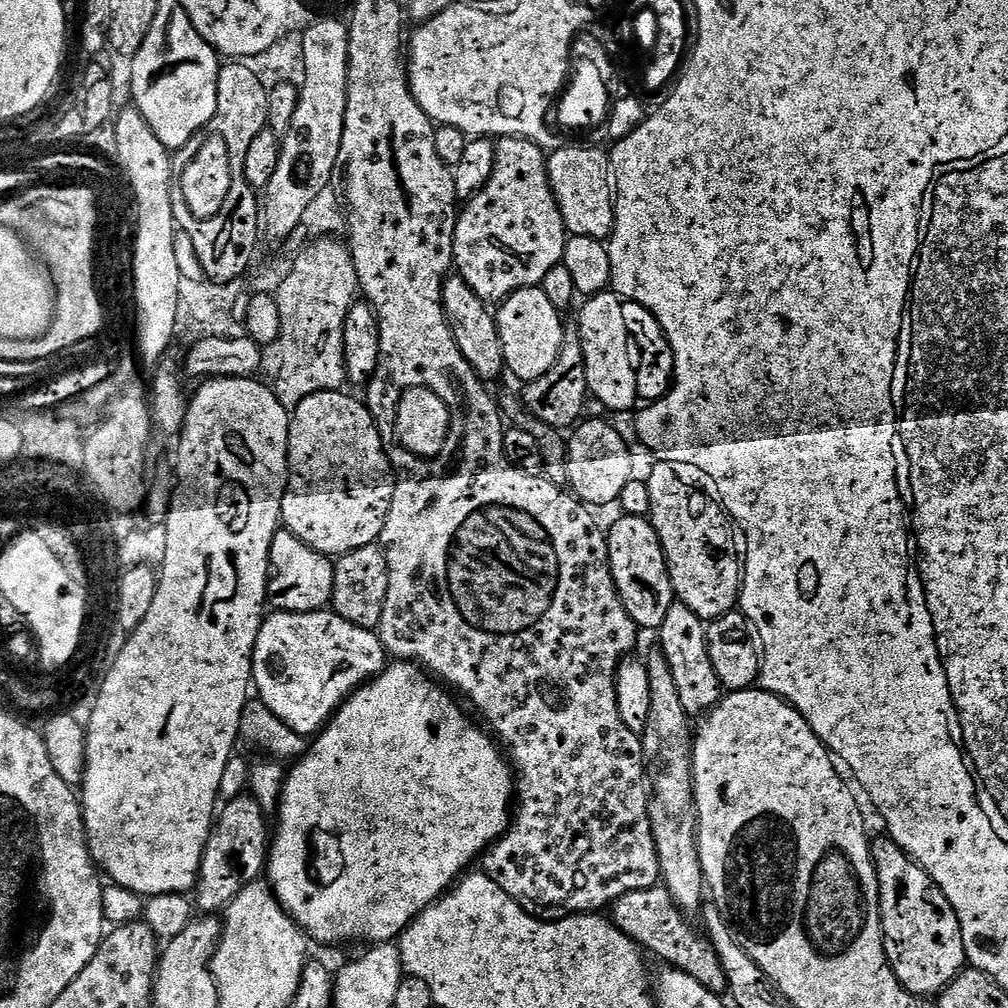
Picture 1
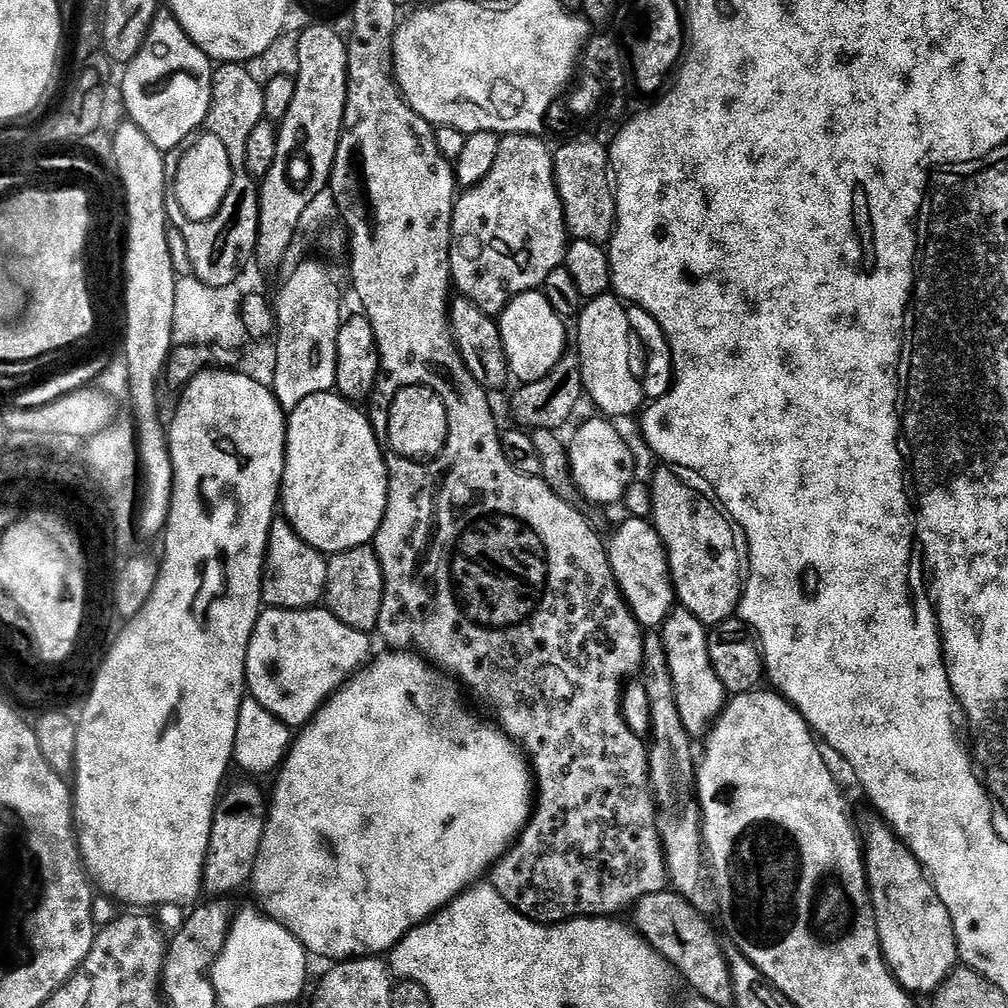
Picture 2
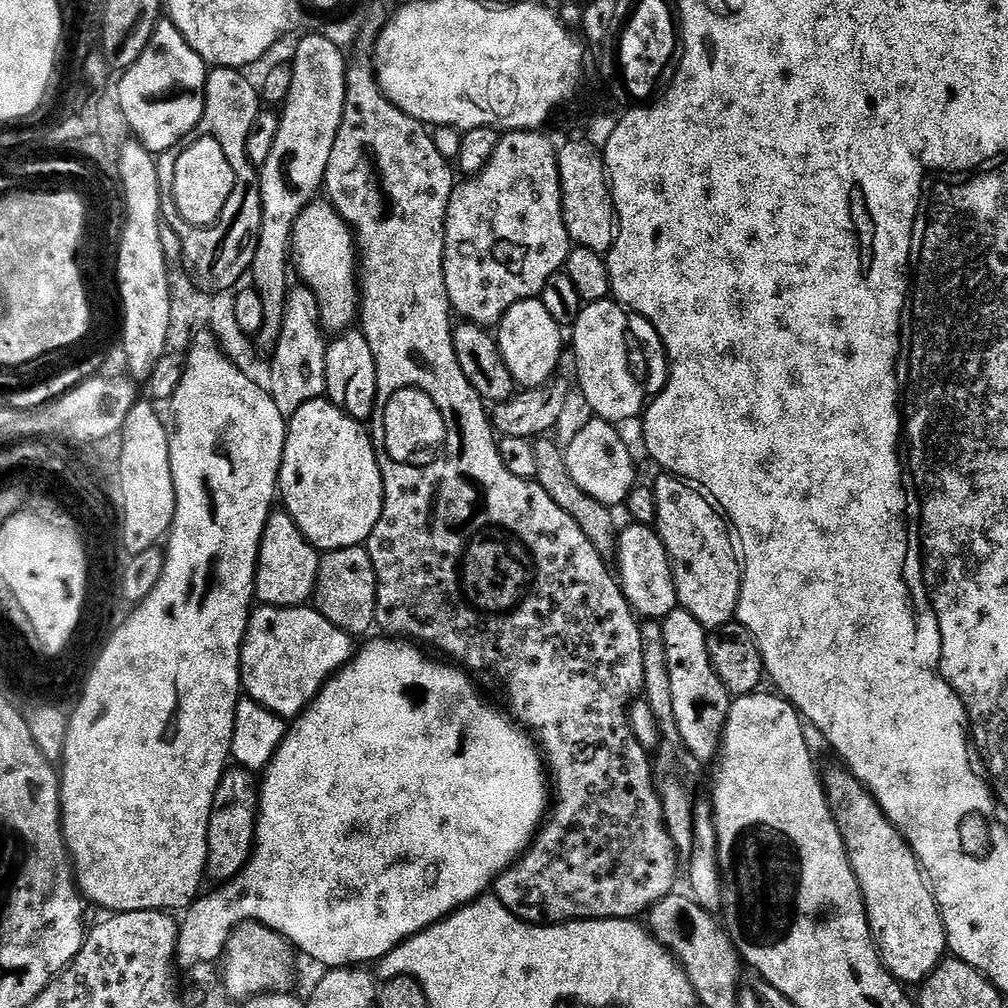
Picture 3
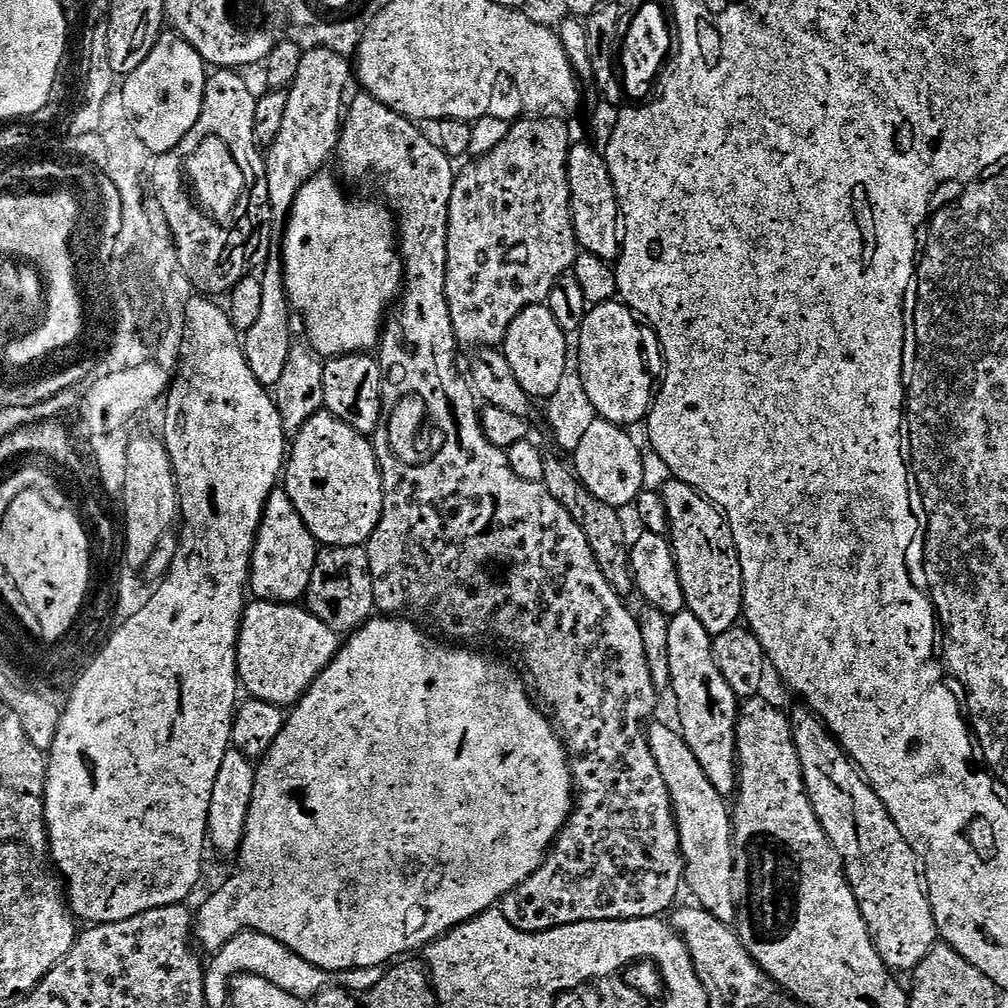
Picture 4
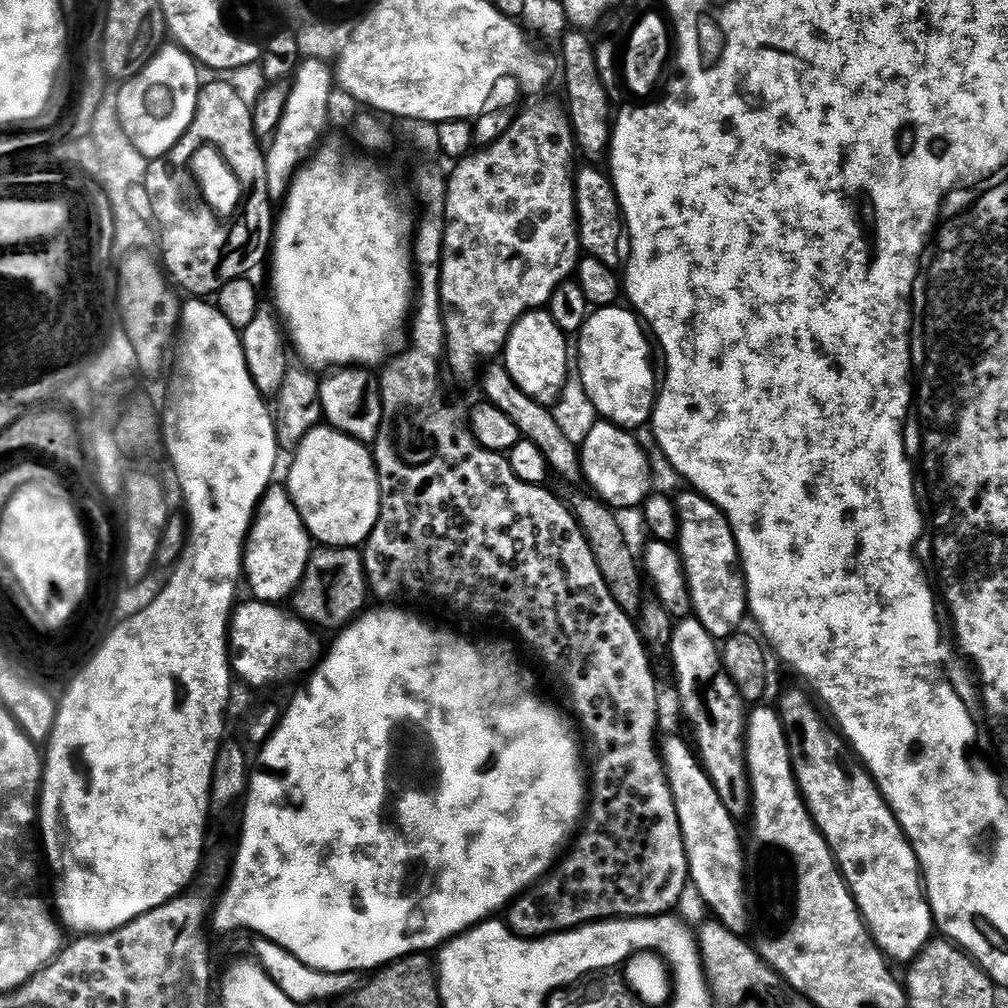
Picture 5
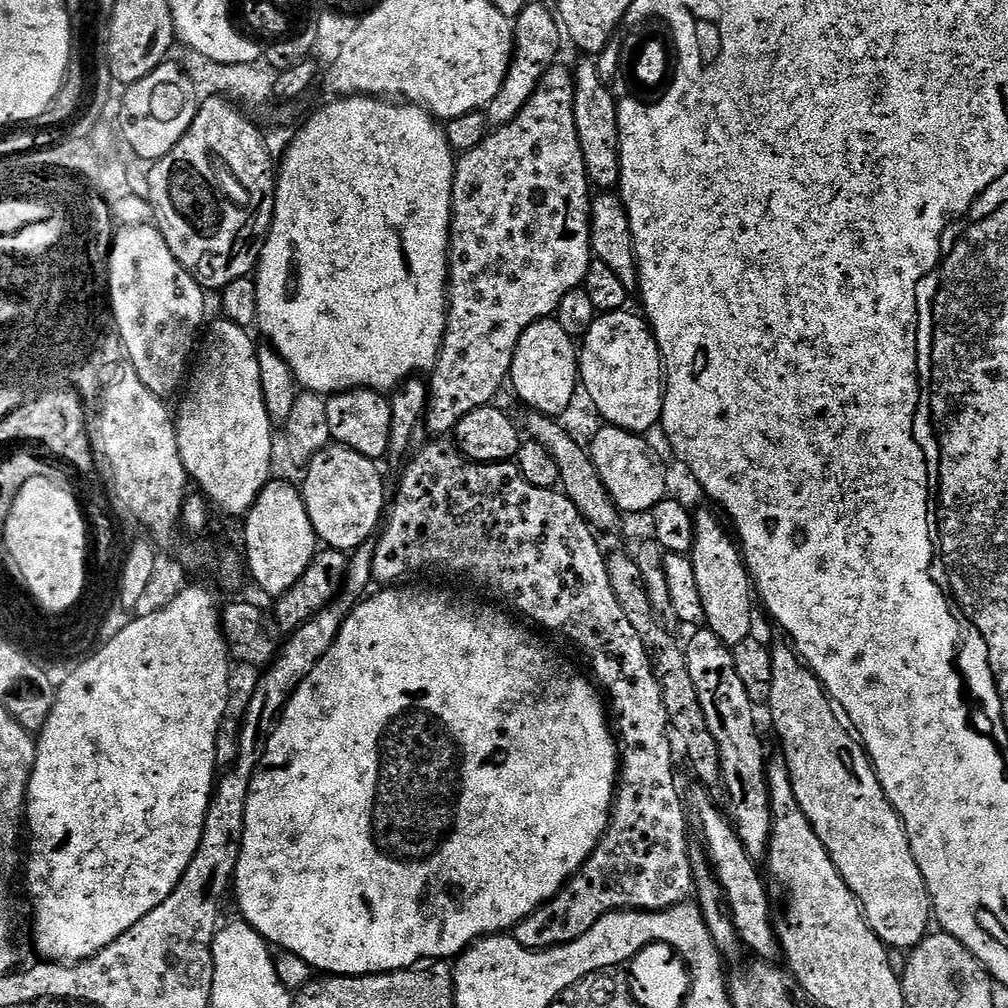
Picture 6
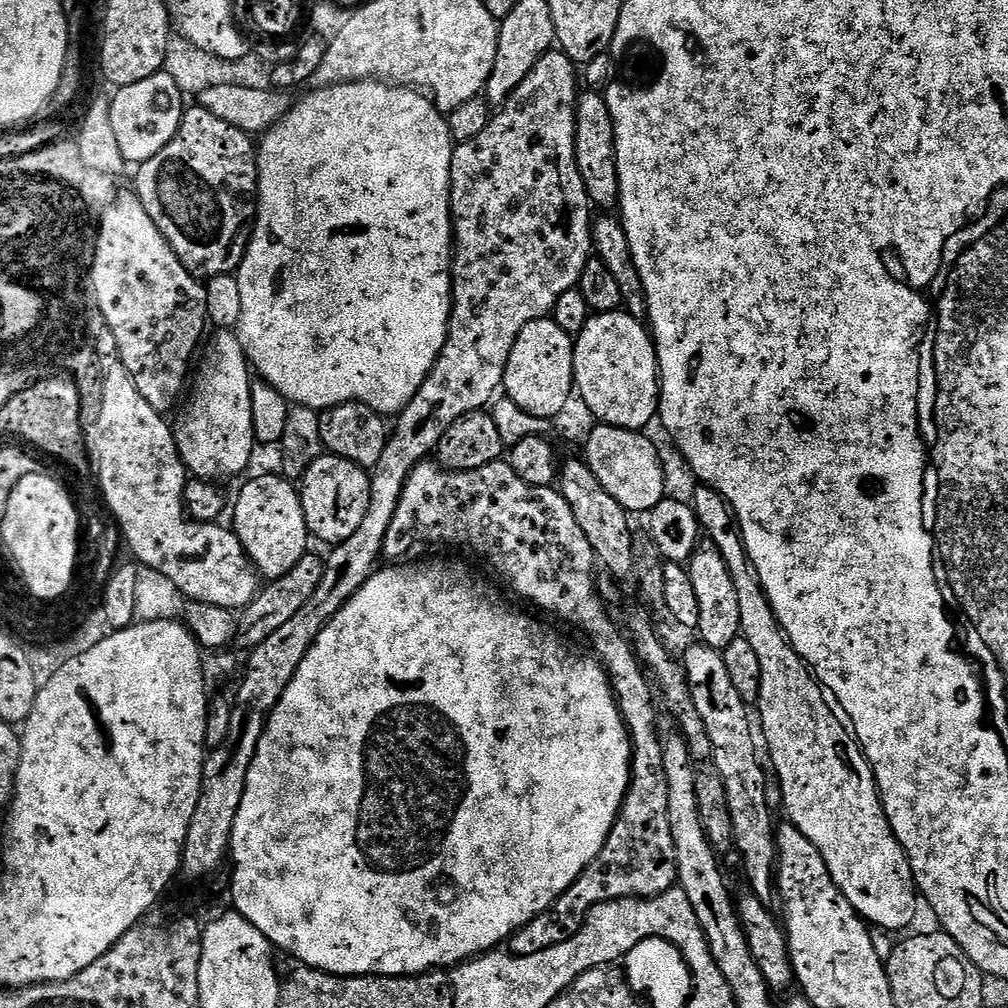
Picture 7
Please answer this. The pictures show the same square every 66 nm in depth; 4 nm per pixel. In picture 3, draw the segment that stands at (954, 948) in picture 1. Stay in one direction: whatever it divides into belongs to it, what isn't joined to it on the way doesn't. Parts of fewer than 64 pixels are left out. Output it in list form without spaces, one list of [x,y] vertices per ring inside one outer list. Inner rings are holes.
[[[841,768],[830,769],[828,776],[826,772],[826,791],[828,802],[832,805],[832,817],[836,820],[838,830],[842,834],[852,869],[864,895],[872,939],[876,941],[876,946],[880,950],[884,967],[897,980],[905,985],[919,985],[939,967],[941,961],[945,959],[948,948],[948,936],[944,933],[944,919],[940,917],[936,895],[932,893],[924,870],[920,867],[919,858],[912,852],[912,848],[895,824],[888,821],[888,816],[881,810],[876,797],[852,775],[851,771]]]

